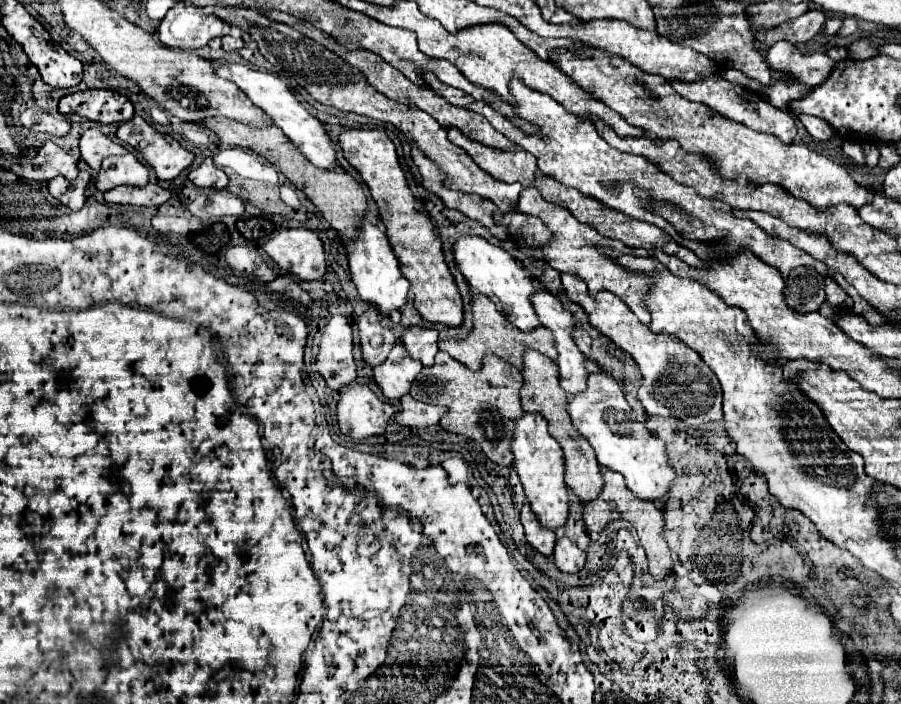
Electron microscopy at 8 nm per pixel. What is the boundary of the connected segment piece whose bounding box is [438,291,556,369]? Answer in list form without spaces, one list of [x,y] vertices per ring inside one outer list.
[[[478,291],[472,293],[472,315],[474,315],[474,327],[466,339],[438,341],[438,347],[442,351],[446,351],[450,357],[464,363],[466,367],[476,369],[476,367],[480,367],[484,353],[494,353],[494,355],[506,359],[508,363],[512,363],[514,367],[522,369],[522,351],[524,349],[536,349],[542,355],[556,359],[556,349],[552,347],[552,333],[546,327],[536,327],[532,331],[518,331],[518,327],[508,323],[508,319],[504,319],[504,315],[500,311],[496,311],[496,307],[492,307],[492,301],[488,301],[488,297]]]

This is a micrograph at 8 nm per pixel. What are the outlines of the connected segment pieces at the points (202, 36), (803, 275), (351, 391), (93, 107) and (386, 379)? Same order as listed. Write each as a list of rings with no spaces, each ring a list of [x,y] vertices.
[[[176,3],[158,27],[160,41],[178,49],[200,49],[206,47],[210,39],[228,33],[230,25],[220,21],[216,15],[208,15],[202,9],[184,3]]]
[[[796,267],[784,287],[788,305],[796,311],[816,311],[824,303],[824,275],[812,267]]]
[[[350,385],[338,401],[338,427],[352,439],[380,435],[388,419],[396,413],[396,405],[378,399],[366,385]]]
[[[90,89],[62,97],[60,113],[76,113],[98,123],[122,123],[134,117],[134,107],[128,97],[120,93],[108,89]]]
[[[396,343],[388,359],[374,369],[374,381],[386,399],[400,399],[410,391],[412,381],[420,373],[422,363],[414,361],[402,343]]]

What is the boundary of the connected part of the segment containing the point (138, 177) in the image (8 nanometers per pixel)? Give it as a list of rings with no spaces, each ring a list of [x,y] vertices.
[[[126,153],[122,157],[106,157],[102,161],[102,169],[96,179],[96,187],[102,193],[118,185],[144,187],[146,183],[148,183],[148,169],[132,153]]]

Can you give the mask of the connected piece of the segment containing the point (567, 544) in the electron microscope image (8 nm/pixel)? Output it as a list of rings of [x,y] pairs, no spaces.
[[[562,537],[556,541],[554,547],[554,561],[560,571],[576,573],[586,563],[586,551],[582,551],[576,543],[572,543],[568,537]]]

